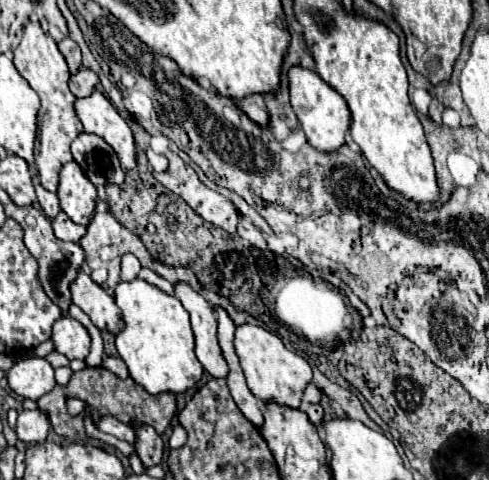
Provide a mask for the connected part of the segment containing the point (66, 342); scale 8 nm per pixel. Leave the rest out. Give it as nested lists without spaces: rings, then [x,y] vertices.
[[[61,317],[53,325],[53,337],[51,339],[55,343],[55,349],[59,353],[63,353],[69,361],[73,361],[73,359],[85,361],[85,357],[89,355],[91,337],[89,337],[87,329],[71,317]]]

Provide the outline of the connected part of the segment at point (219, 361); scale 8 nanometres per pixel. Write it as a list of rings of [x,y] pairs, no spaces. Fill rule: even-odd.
[[[185,283],[175,285],[175,297],[191,315],[197,359],[211,377],[227,377],[229,367],[219,351],[219,341],[215,339],[215,309]]]

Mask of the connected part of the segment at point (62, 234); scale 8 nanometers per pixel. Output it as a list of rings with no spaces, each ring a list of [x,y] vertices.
[[[59,211],[59,215],[51,223],[53,223],[55,237],[59,237],[61,241],[77,243],[85,235],[85,227],[77,225],[77,223],[71,223],[71,219],[67,219],[67,215],[63,215],[63,211]]]

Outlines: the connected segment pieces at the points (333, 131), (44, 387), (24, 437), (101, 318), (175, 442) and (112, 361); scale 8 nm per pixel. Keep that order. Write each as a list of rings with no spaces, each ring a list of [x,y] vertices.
[[[291,67],[289,71],[289,93],[291,93],[291,107],[301,123],[301,129],[307,135],[309,145],[313,145],[317,151],[337,151],[345,145],[345,135],[351,127],[351,111],[345,103],[345,99],[329,87],[315,71],[303,69],[303,67]]]
[[[31,357],[15,363],[7,371],[7,381],[17,395],[33,401],[51,393],[57,385],[53,377],[53,367],[49,365],[47,359],[39,359],[39,357]]]
[[[35,409],[35,411],[21,411],[19,419],[17,419],[17,439],[23,443],[43,443],[47,433],[49,433],[49,419],[43,411]]]
[[[79,271],[77,281],[71,285],[73,303],[89,315],[91,323],[107,333],[119,335],[123,331],[123,319],[119,319],[119,307],[115,307],[115,299],[105,293],[89,275]]]
[[[177,425],[175,429],[173,429],[173,435],[171,435],[171,439],[169,439],[169,445],[171,445],[171,449],[179,449],[179,447],[183,447],[187,443],[187,433],[185,433],[185,429],[181,427],[181,425]]]
[[[105,357],[105,361],[103,361],[103,367],[105,367],[105,369],[109,369],[111,373],[119,375],[121,379],[127,379],[127,377],[129,377],[127,365],[125,365],[125,363],[123,363],[119,357]]]

